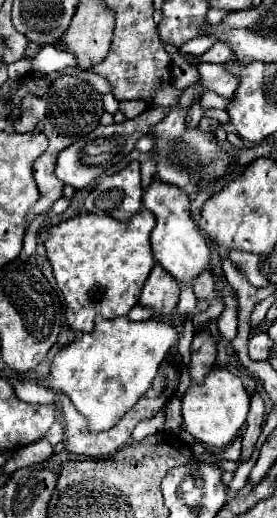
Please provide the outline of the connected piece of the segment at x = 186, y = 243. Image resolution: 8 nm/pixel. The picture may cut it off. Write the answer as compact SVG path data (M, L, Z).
M152 179L152 183L144 189L142 207L156 217L156 227L150 233L152 253L154 259L176 277L180 285L192 285L194 277L202 273L204 269L210 269L210 249L206 243L206 237L202 237L196 221L190 215L190 199L188 195L170 183L162 183L158 179Z

